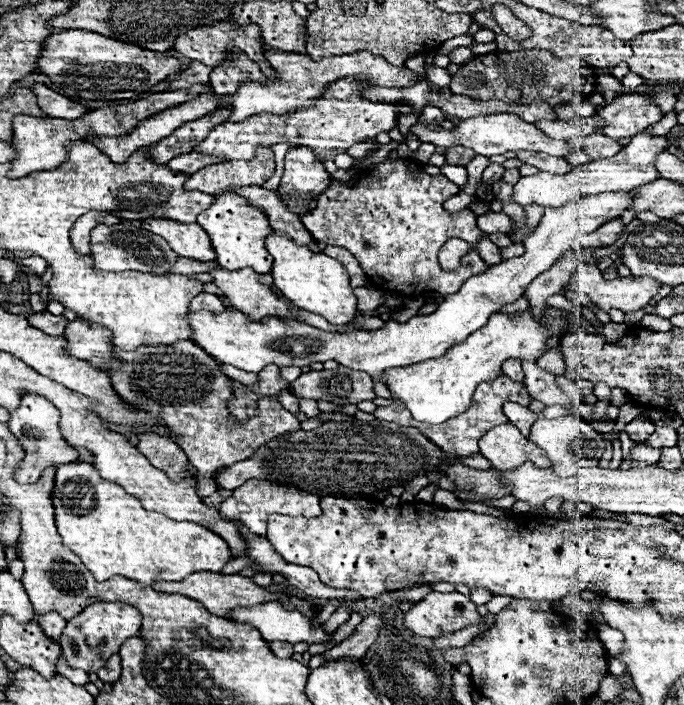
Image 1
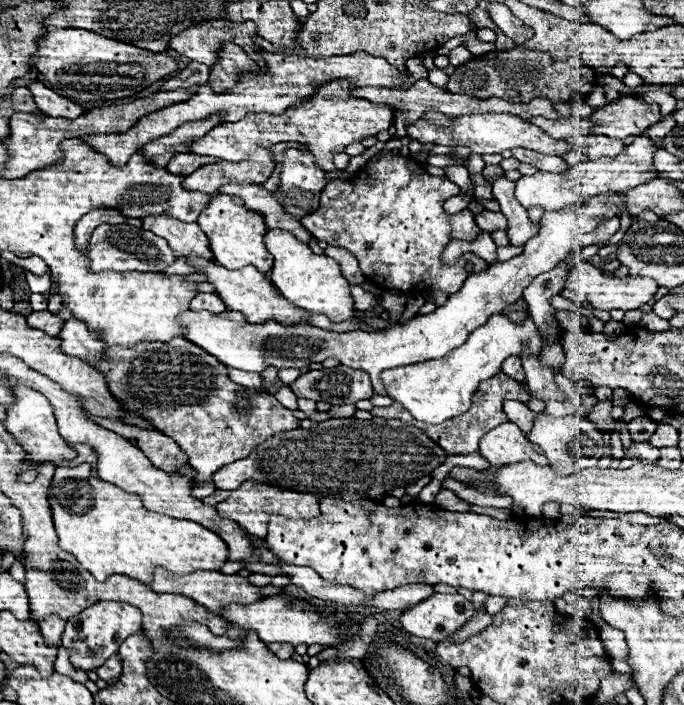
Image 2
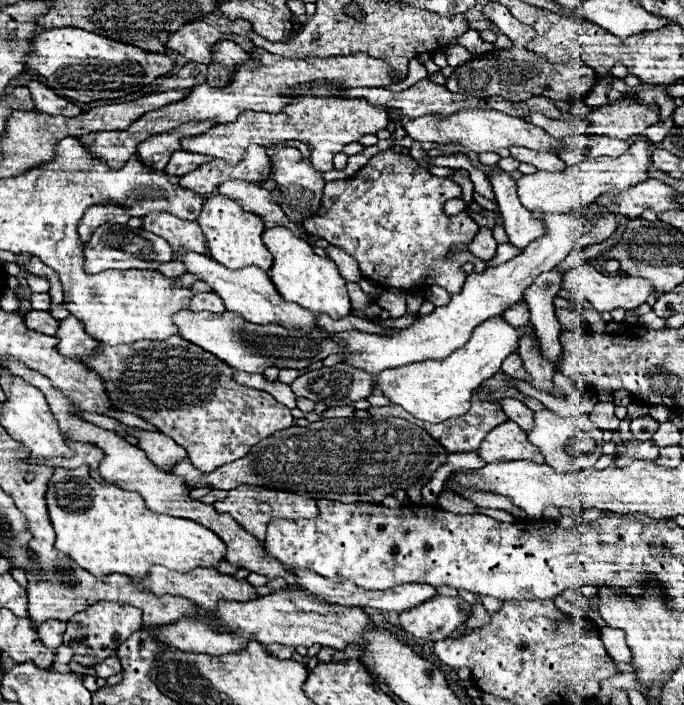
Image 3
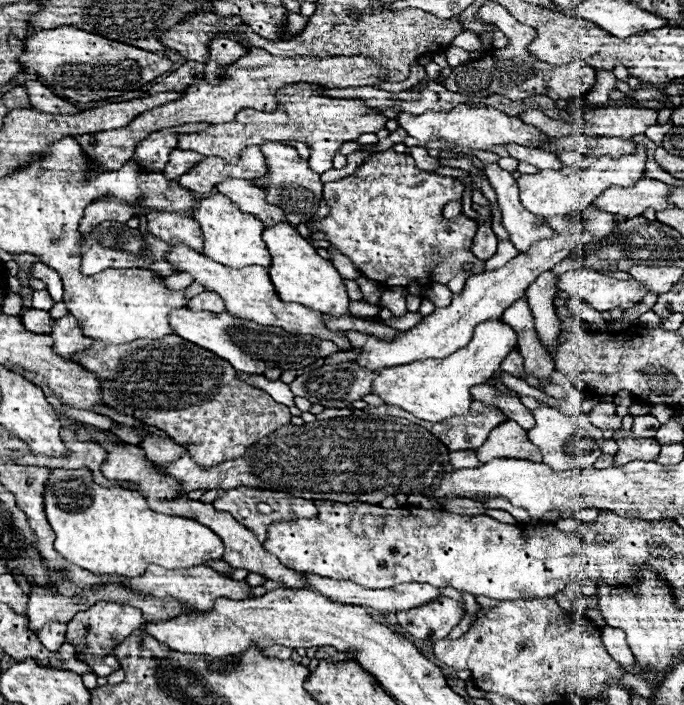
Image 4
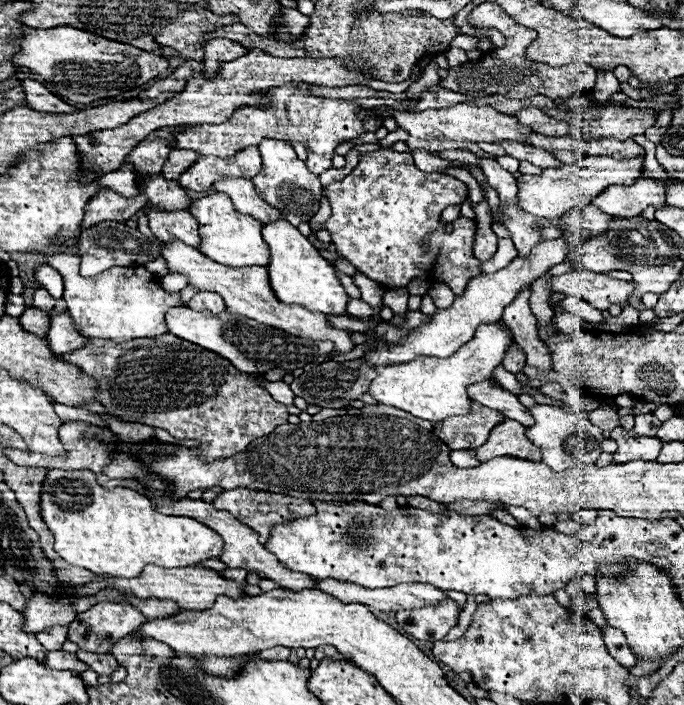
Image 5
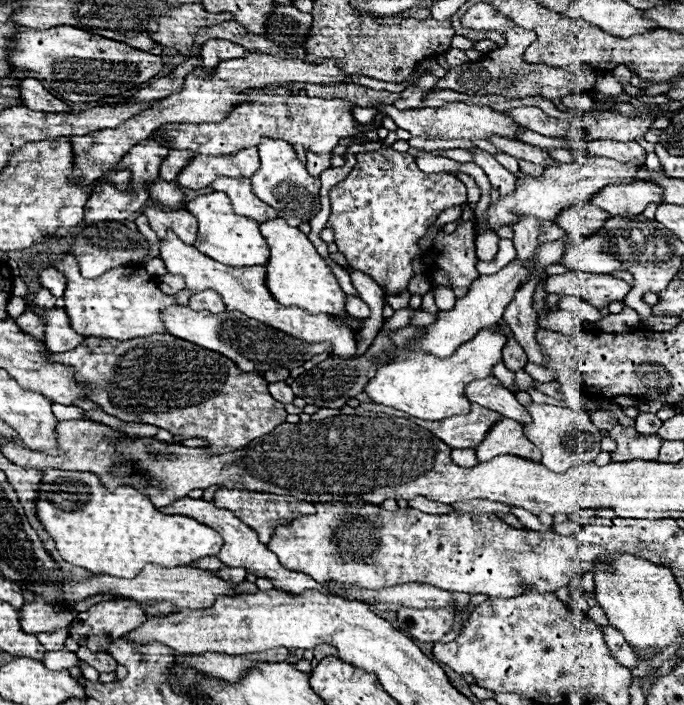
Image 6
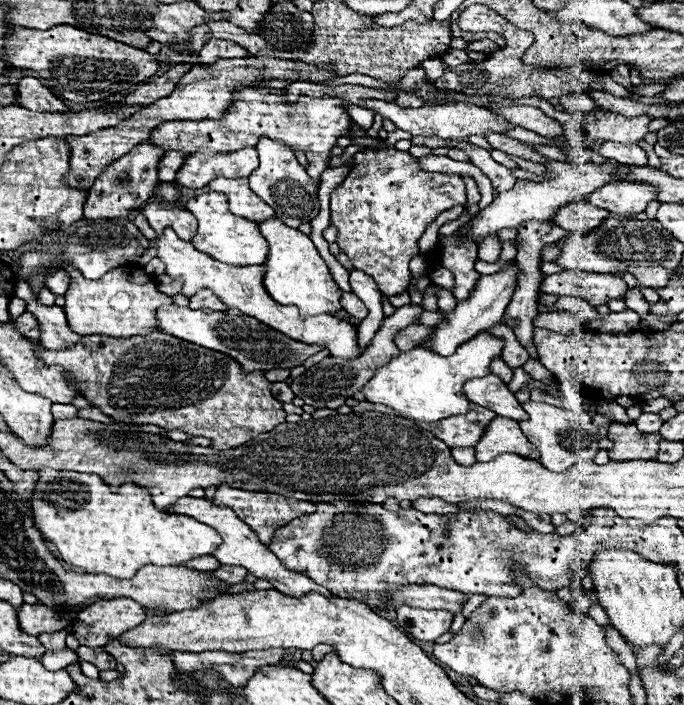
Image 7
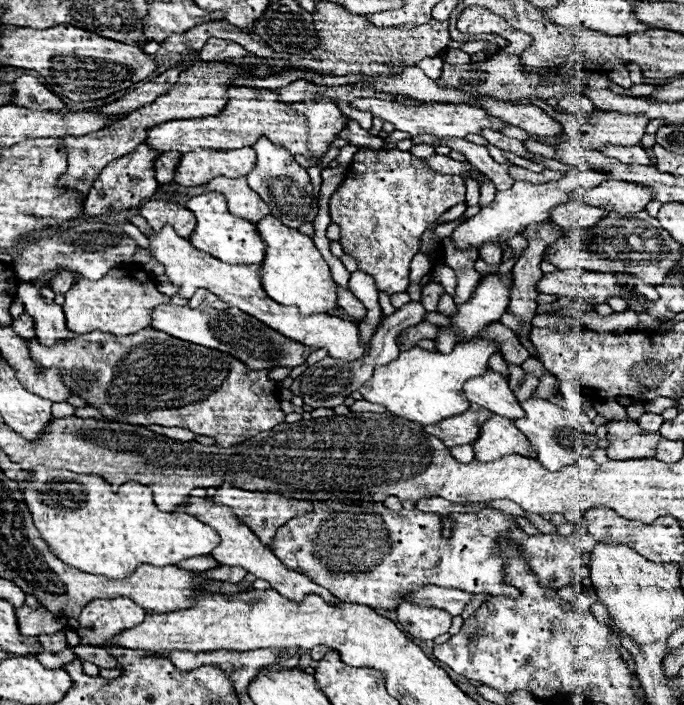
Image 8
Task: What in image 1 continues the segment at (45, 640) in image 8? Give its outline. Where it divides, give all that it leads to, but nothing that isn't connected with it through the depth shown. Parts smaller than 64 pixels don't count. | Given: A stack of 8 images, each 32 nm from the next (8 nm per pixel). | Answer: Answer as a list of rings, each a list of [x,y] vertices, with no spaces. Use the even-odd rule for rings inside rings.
[[[52,612],[52,616],[40,616],[38,624],[50,640],[60,640],[60,634],[66,626],[66,620],[62,616],[56,616],[56,612]]]

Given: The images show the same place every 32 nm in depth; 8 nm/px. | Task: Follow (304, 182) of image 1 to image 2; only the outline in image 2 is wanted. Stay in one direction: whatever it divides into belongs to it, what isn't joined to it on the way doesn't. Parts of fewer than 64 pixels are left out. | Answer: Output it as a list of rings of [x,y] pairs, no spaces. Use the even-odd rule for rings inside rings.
[[[286,148],[280,166],[280,184],[274,198],[284,206],[284,210],[302,220],[318,208],[318,198],[328,184],[326,174],[314,164],[310,152],[296,148]]]

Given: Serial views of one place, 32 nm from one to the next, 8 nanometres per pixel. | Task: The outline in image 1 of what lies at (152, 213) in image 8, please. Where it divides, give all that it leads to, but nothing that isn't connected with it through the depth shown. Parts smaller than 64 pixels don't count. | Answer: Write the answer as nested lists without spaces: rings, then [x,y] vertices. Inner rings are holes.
[[[148,218],[144,220],[142,228],[166,238],[178,256],[202,262],[216,260],[208,234],[198,224],[182,224],[168,218]]]

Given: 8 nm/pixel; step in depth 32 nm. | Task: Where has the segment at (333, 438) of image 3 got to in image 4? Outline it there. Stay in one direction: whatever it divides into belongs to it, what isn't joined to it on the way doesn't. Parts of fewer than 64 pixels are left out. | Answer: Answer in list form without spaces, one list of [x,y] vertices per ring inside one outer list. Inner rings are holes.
[[[344,416],[344,418],[330,418],[330,420],[314,420],[306,422],[302,426],[282,426],[270,436],[264,436],[262,440],[254,442],[244,456],[220,462],[212,466],[210,470],[198,466],[188,452],[184,452],[178,460],[168,464],[154,464],[154,468],[166,476],[172,476],[180,484],[180,492],[192,492],[198,488],[212,490],[232,490],[238,486],[248,488],[260,488],[260,490],[274,490],[274,492],[286,492],[296,498],[306,500],[336,500],[336,502],[368,502],[368,504],[380,504],[386,496],[396,496],[398,492],[412,494],[420,492],[424,494],[430,486],[434,486],[434,480],[438,478],[438,472],[448,466],[448,448],[432,436],[426,428],[412,424],[404,418],[394,416]]]

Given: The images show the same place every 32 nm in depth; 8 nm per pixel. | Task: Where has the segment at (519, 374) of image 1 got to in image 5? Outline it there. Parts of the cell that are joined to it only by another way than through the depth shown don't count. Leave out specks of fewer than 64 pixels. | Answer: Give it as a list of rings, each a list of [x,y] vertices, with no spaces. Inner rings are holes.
[[[512,344],[512,346],[506,350],[506,354],[504,354],[502,366],[504,366],[508,372],[518,374],[518,372],[522,372],[524,364],[526,364],[526,356],[524,356],[522,348],[520,348],[518,344]]]

